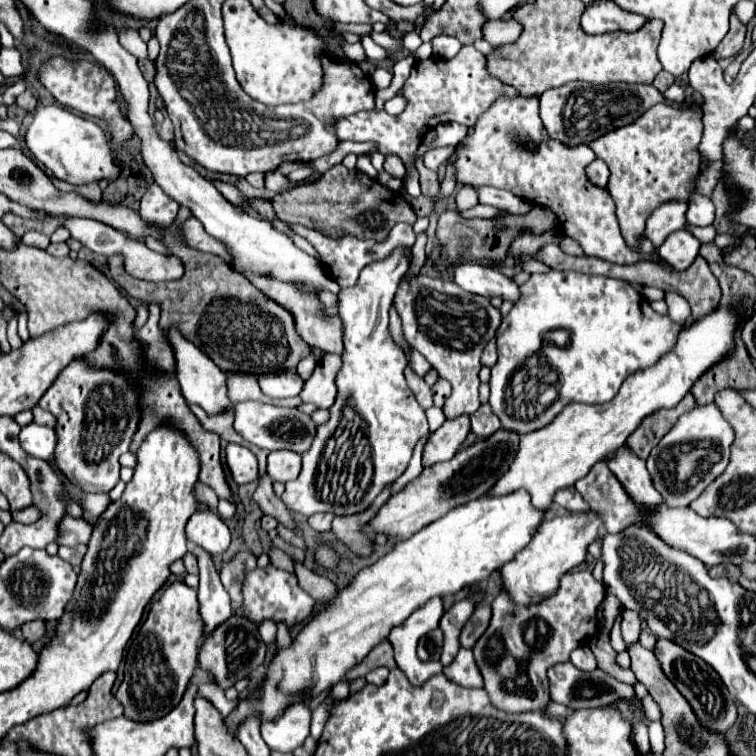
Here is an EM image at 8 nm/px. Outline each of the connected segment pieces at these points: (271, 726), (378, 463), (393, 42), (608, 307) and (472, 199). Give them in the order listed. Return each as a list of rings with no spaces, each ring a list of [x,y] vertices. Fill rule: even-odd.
[[[295,700],[277,720],[261,724],[261,736],[271,750],[293,752],[309,736],[309,724],[311,710],[307,702]]]
[[[395,248],[385,260],[365,266],[355,286],[339,292],[345,330],[343,368],[337,374],[339,396],[329,422],[319,426],[311,448],[303,454],[299,478],[285,484],[281,500],[293,512],[311,516],[329,510],[335,516],[351,516],[367,510],[381,490],[407,470],[415,444],[429,434],[425,412],[403,374],[407,356],[389,334],[389,308],[409,262],[411,252]]]
[[[373,31],[371,33],[371,38],[374,40],[376,44],[381,46],[385,50],[391,51],[393,53],[400,51],[403,47],[403,42],[401,38],[392,37],[386,31],[382,33]]]
[[[551,270],[545,274],[531,274],[531,278],[519,290],[521,298],[515,302],[497,330],[499,360],[491,368],[489,380],[489,404],[493,412],[499,416],[503,428],[515,430],[519,434],[527,434],[547,426],[571,402],[603,404],[611,400],[619,392],[623,380],[631,376],[631,372],[647,368],[647,364],[655,364],[655,360],[659,360],[659,356],[663,356],[663,352],[671,348],[671,340],[675,340],[675,328],[679,328],[679,324],[671,322],[669,316],[657,314],[631,284],[607,276]],[[557,328],[565,328],[571,336],[565,348],[557,348],[545,338],[549,330]],[[549,388],[555,388],[557,394],[553,402],[545,404],[545,392],[549,392]]]
[[[461,186],[457,192],[457,210],[467,210],[477,204],[477,192],[471,186]]]

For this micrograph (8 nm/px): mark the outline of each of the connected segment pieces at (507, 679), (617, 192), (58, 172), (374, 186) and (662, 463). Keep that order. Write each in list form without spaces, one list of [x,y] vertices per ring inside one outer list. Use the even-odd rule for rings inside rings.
[[[581,570],[581,572],[567,572],[555,594],[551,594],[547,600],[531,606],[519,606],[511,600],[511,596],[505,590],[499,590],[497,598],[493,600],[493,618],[491,624],[485,632],[483,638],[477,640],[473,654],[477,660],[477,666],[483,674],[485,680],[485,690],[491,696],[491,702],[497,708],[503,708],[505,712],[533,712],[541,710],[543,704],[549,702],[547,696],[547,668],[557,662],[567,662],[569,654],[581,646],[581,640],[597,632],[597,608],[601,600],[605,598],[605,588],[599,584],[593,576],[591,570]],[[529,636],[535,636],[535,646],[531,646]]]
[[[655,104],[633,124],[617,128],[589,144],[611,170],[607,190],[615,200],[621,234],[631,250],[639,252],[639,240],[645,238],[645,220],[651,210],[663,204],[663,200],[687,200],[695,172],[699,172],[697,144],[701,132],[701,110],[697,106],[673,108],[669,104]]]
[[[37,104],[33,110],[33,122],[25,132],[25,142],[29,150],[55,172],[55,176],[63,182],[71,184],[87,184],[97,182],[101,178],[113,180],[119,174],[115,164],[115,154],[105,138],[105,132],[87,118],[75,116],[59,104]]]
[[[343,164],[333,166],[311,184],[303,184],[289,192],[275,194],[271,204],[281,222],[315,228],[329,238],[353,234],[357,238],[385,240],[389,230],[397,222],[413,224],[417,220],[415,212],[411,210],[411,204],[401,194],[383,188],[377,180],[371,180],[359,170],[347,170]]]
[[[715,402],[695,406],[693,410],[679,416],[677,424],[663,436],[663,440],[653,448],[647,458],[647,470],[667,506],[689,506],[717,476],[725,472],[733,438],[735,430],[731,428],[731,424],[727,424]]]

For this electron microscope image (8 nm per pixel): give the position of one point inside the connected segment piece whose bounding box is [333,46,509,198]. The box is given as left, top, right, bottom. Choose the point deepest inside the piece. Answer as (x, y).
(461, 90)

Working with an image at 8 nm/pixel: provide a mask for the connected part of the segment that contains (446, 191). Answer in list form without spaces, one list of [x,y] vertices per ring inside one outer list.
[[[447,166],[447,176],[445,176],[443,184],[441,184],[441,194],[447,198],[453,192],[455,192],[455,170],[451,166]]]

